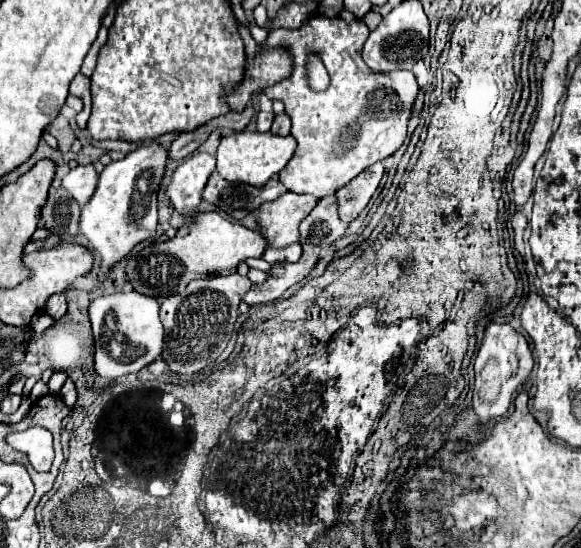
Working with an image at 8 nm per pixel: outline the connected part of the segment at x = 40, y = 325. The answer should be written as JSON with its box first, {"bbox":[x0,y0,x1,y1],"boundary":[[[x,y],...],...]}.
{"bbox":[31,313,55,333],"boundary":[[[37,313],[37,315],[33,317],[33,321],[31,321],[31,327],[33,327],[33,331],[41,333],[41,331],[45,331],[47,327],[51,327],[53,323],[55,323],[55,319],[49,317],[47,313]]]}

